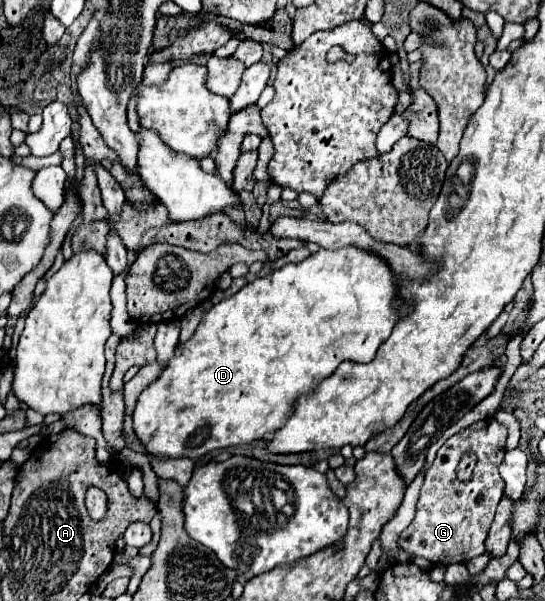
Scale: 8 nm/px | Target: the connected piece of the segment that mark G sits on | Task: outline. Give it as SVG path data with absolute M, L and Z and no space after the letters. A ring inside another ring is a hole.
M486 418L460 430L440 446L434 464L424 476L416 516L398 538L400 548L432 564L466 564L468 560L484 554L484 540L504 490L498 466L506 452L506 434L508 432L500 422ZM470 450L478 456L474 476L470 482L458 482L456 466L460 456Z

